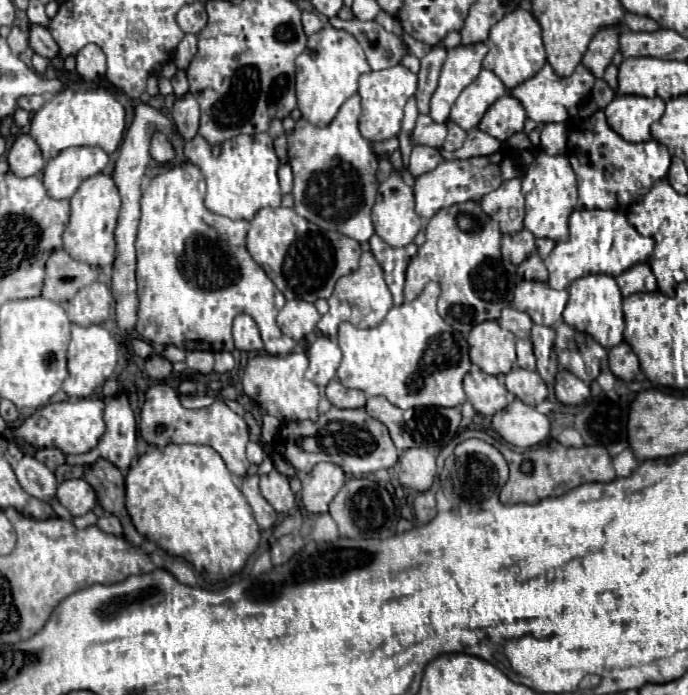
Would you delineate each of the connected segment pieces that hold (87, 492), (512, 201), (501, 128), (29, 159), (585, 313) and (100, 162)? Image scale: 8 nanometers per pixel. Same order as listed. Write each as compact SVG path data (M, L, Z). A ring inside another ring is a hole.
M65 480L57 488L57 500L71 512L71 516L81 516L87 514L95 502L95 490L85 482L85 480Z
M513 178L503 182L495 192L483 196L481 208L499 222L503 234L519 232L523 228L525 218L525 198L521 194L521 178Z
M505 94L485 112L483 120L479 122L479 128L503 142L513 134L521 132L525 120L527 120L527 114L521 102L511 94Z
M23 134L23 136L19 136L19 138L13 142L7 160L9 160L11 172L13 172L15 176L21 176L21 178L25 178L25 176L35 176L35 174L39 174L39 172L43 170L43 166L45 166L43 154L41 154L37 142L35 142L29 134Z
M607 274L583 276L569 286L569 302L563 312L563 322L567 322L579 332L591 334L603 348L613 348L615 344L623 342L623 330L625 330L621 300L623 296L613 276Z
M99 146L67 148L51 158L43 170L43 184L51 198L71 198L79 184L105 170L109 156Z

